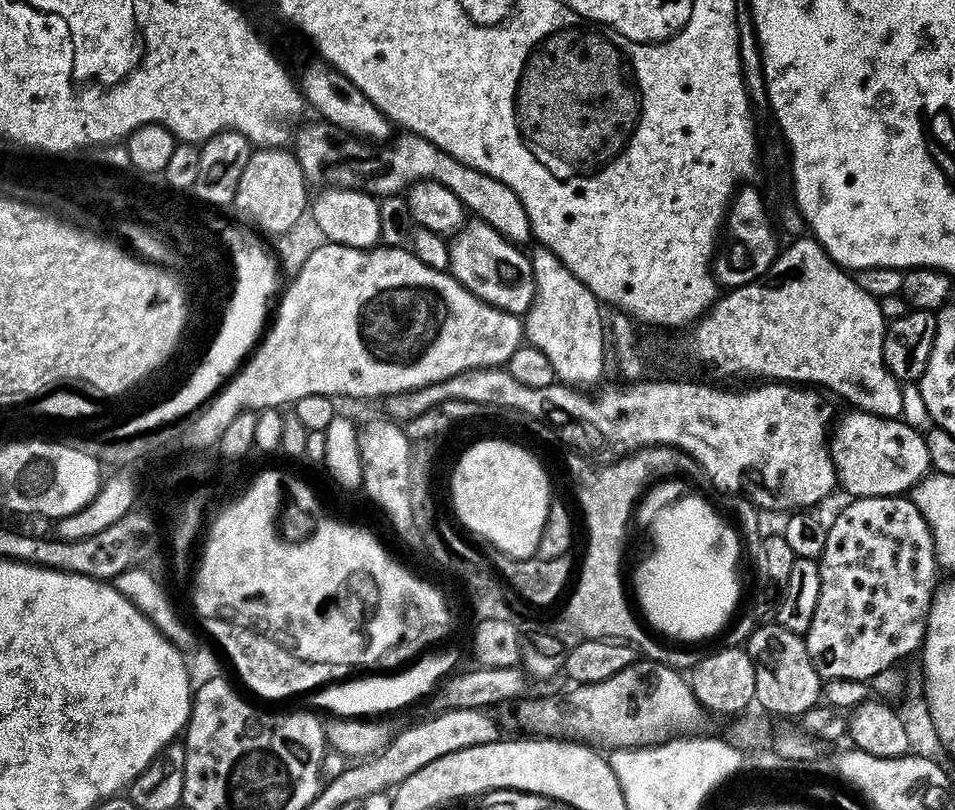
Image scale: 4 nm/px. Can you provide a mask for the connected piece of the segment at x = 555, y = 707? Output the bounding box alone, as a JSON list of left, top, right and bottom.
[516,662,706,750]

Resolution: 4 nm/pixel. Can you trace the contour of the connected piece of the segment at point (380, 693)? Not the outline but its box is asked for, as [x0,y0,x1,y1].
[311,650,457,720]

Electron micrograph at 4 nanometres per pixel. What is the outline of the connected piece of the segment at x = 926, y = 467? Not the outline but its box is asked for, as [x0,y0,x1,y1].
[830,411,933,500]

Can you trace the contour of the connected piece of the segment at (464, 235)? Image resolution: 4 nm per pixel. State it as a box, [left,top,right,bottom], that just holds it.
[450,219,536,317]

